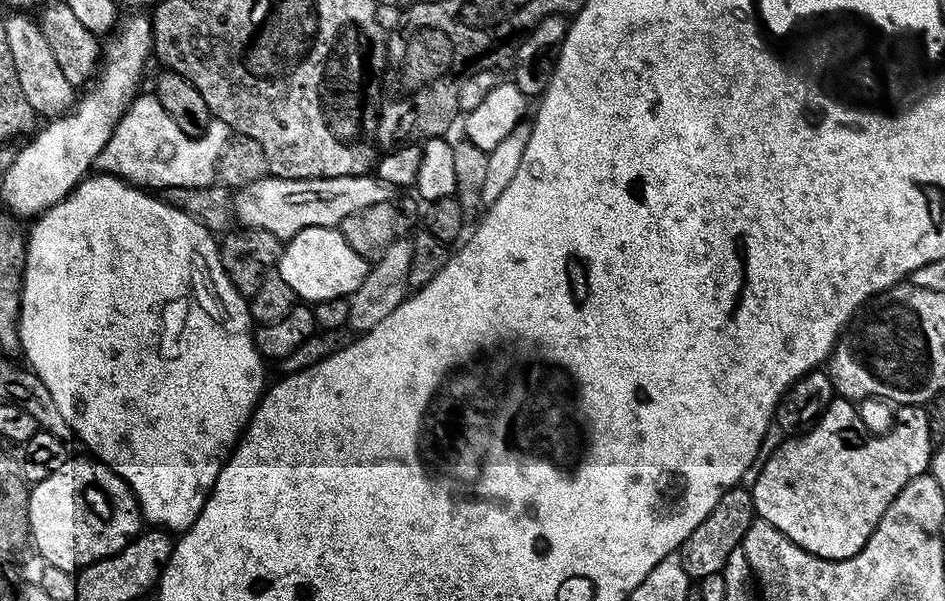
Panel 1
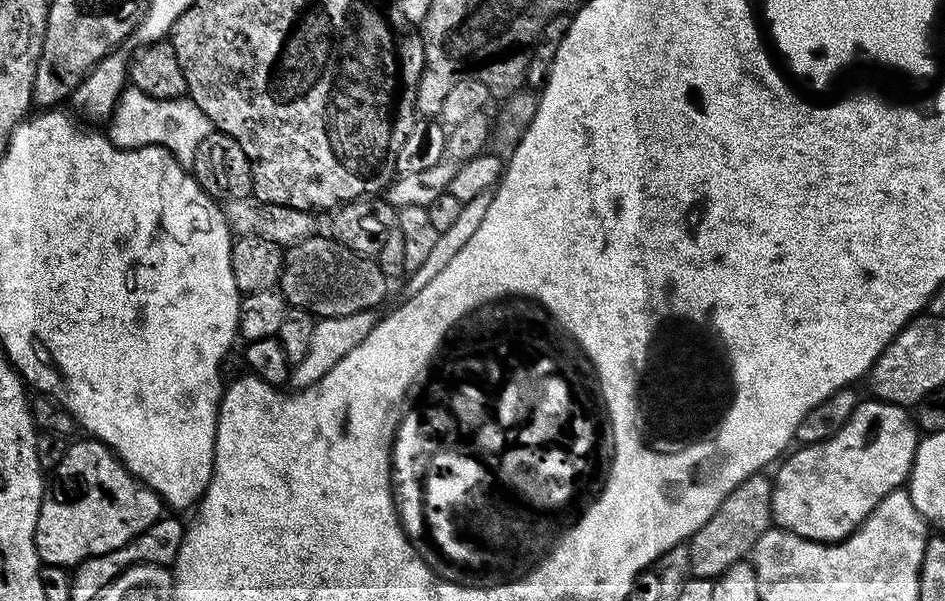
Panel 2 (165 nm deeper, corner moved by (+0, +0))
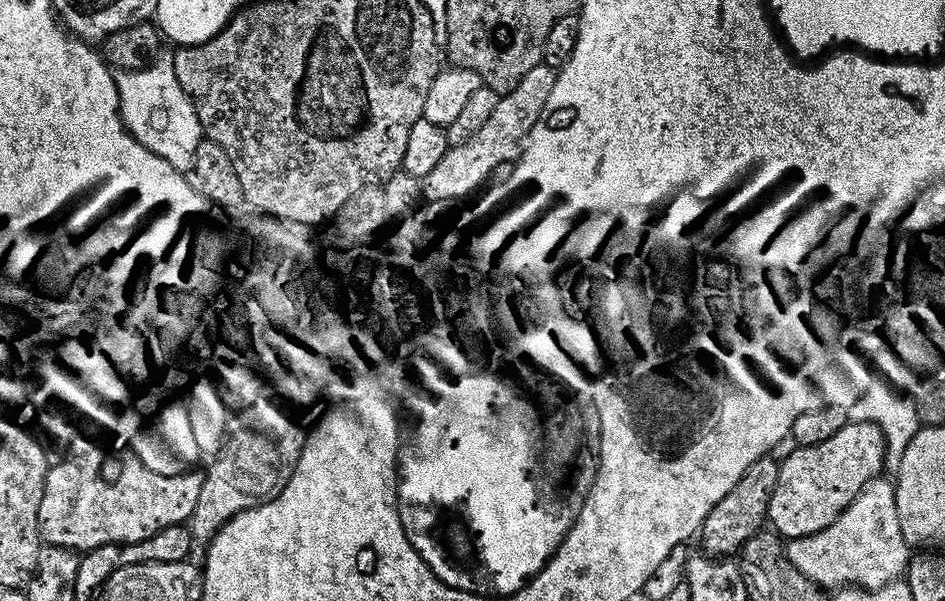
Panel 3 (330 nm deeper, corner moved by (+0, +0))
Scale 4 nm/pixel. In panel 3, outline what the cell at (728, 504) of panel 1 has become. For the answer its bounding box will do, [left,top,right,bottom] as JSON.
[698,455,779,558]

